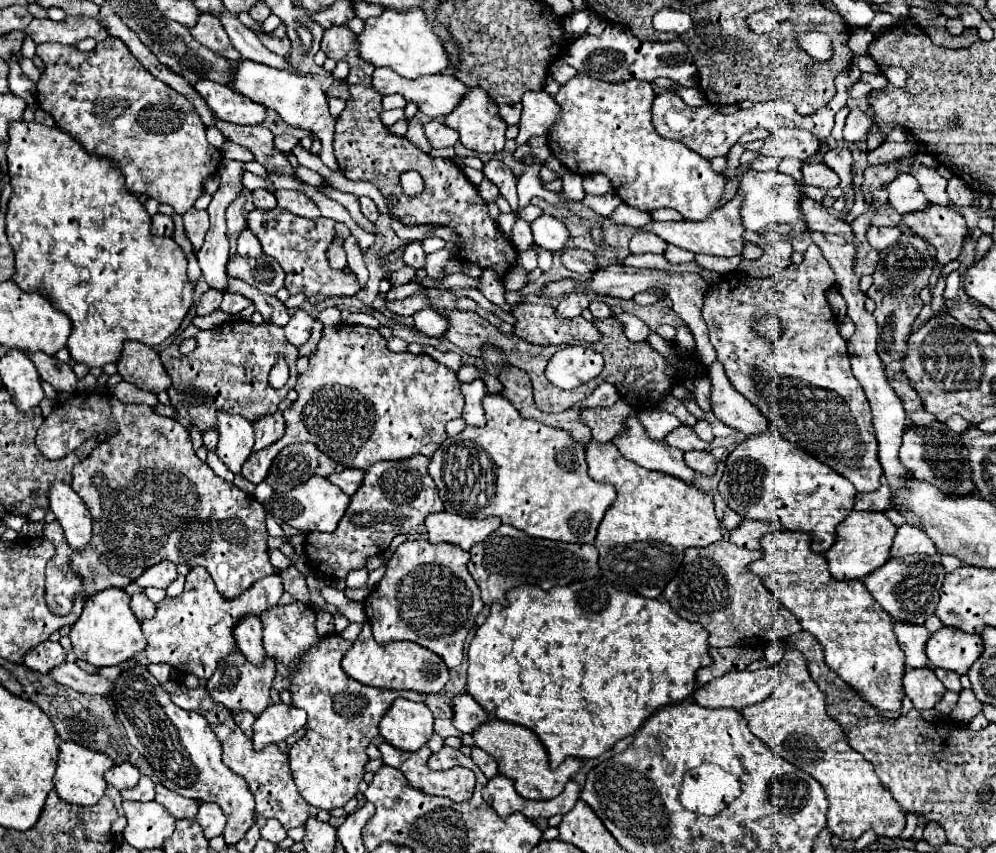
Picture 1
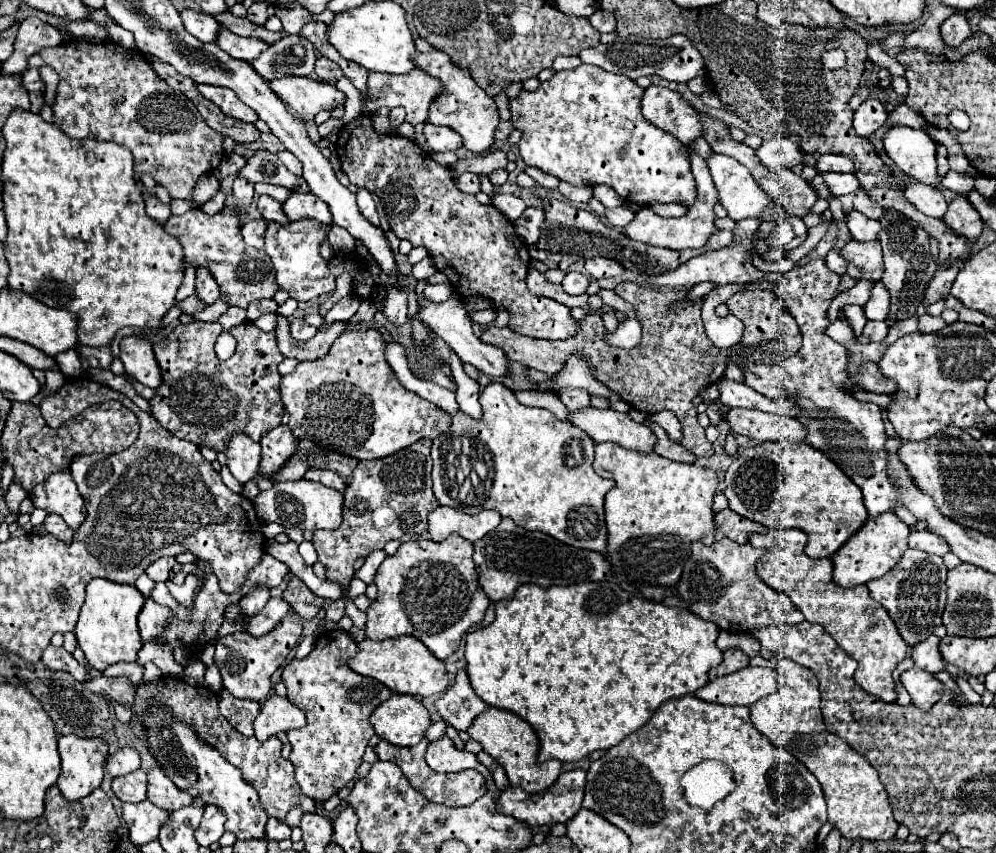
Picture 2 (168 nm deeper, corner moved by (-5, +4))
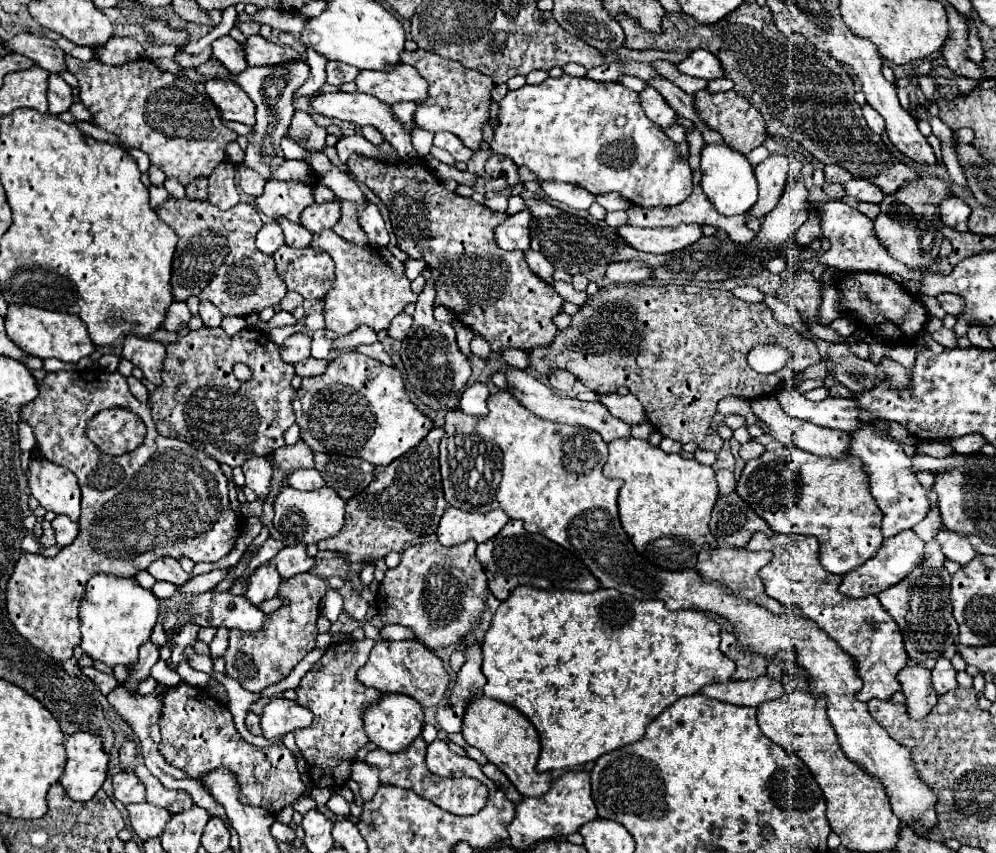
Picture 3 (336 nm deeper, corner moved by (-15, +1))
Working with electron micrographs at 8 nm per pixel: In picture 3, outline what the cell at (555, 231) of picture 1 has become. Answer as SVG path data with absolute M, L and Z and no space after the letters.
M529 210L509 216L509 220L505 220L503 224L499 224L499 228L495 228L497 244L505 250L523 250L523 252L529 250L531 222L533 214Z

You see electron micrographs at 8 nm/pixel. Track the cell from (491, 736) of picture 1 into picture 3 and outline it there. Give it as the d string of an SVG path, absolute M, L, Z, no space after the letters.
M487 696L473 700L467 708L467 716L463 720L463 732L461 734L465 736L469 746L479 748L489 758L489 762L497 764L499 770L503 770L507 774L507 778L511 778L513 786L523 796L543 796L549 792L553 776L549 772L539 774L535 770L539 754L541 754L537 730L517 708L495 702Z

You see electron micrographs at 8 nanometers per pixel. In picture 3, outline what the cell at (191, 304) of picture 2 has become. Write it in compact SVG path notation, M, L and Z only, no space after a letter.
M175 302L171 304L171 308L167 310L167 320L163 322L163 328L167 330L181 330L183 326L187 326L187 322L191 320L191 312L187 308L185 302Z

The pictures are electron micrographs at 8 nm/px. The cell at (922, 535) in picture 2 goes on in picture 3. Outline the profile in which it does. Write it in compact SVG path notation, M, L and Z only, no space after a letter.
M941 530L941 532L937 532L935 540L941 546L941 550L943 550L947 560L955 560L959 564L967 564L975 556L975 550L971 548L971 544L965 538L959 538L955 532Z

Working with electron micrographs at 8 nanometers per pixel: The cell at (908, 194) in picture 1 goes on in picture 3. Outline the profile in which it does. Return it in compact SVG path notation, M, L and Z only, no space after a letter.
M947 196L939 204L941 210L941 222L945 226L951 226L959 232L967 232L967 218L971 214L971 208L957 196Z

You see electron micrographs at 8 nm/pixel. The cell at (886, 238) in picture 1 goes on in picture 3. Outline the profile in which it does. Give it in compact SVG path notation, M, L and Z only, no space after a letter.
M841 200L825 202L825 204L815 204L815 208L819 210L823 236L827 236L831 240L831 248L819 256L821 264L831 266L831 268L843 268L845 272L851 272L851 274L857 274L857 272L899 274L905 280L913 280L913 278L917 278L921 274L921 272L911 272L911 270L903 268L903 264L891 260L891 256L887 256L885 248L879 244L879 240L875 236L873 220L869 216L861 214L859 210L847 206Z

